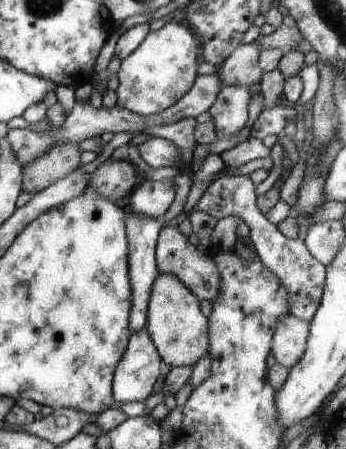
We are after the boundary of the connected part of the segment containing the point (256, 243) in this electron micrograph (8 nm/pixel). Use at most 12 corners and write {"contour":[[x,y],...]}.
{"contour":[[246,175],[214,178],[194,209],[249,227],[255,256],[309,321],[325,266],[287,239],[255,203]]}

